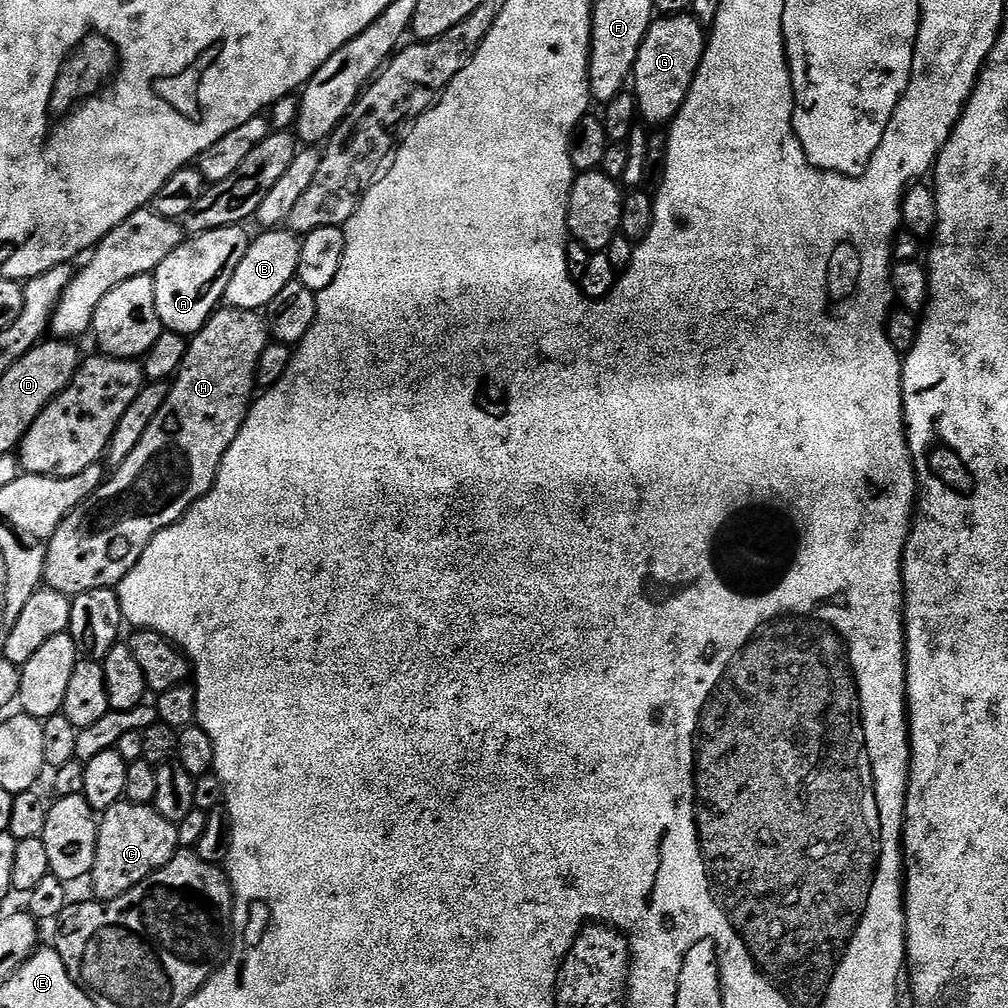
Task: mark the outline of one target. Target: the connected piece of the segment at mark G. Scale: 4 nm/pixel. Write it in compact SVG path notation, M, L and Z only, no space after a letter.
M664 14L653 19L646 30L646 38L642 38L642 46L638 50L638 58L632 71L638 116L645 125L671 125L678 110L682 110L686 94L704 57L705 43L705 25L699 24L691 14Z

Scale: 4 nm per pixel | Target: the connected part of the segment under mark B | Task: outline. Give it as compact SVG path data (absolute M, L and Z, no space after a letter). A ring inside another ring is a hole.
M264 230L259 234L257 240L255 237L249 243L242 262L238 262L238 270L234 270L234 278L230 278L230 286L226 286L223 303L227 307L260 312L296 279L301 237L291 230Z

